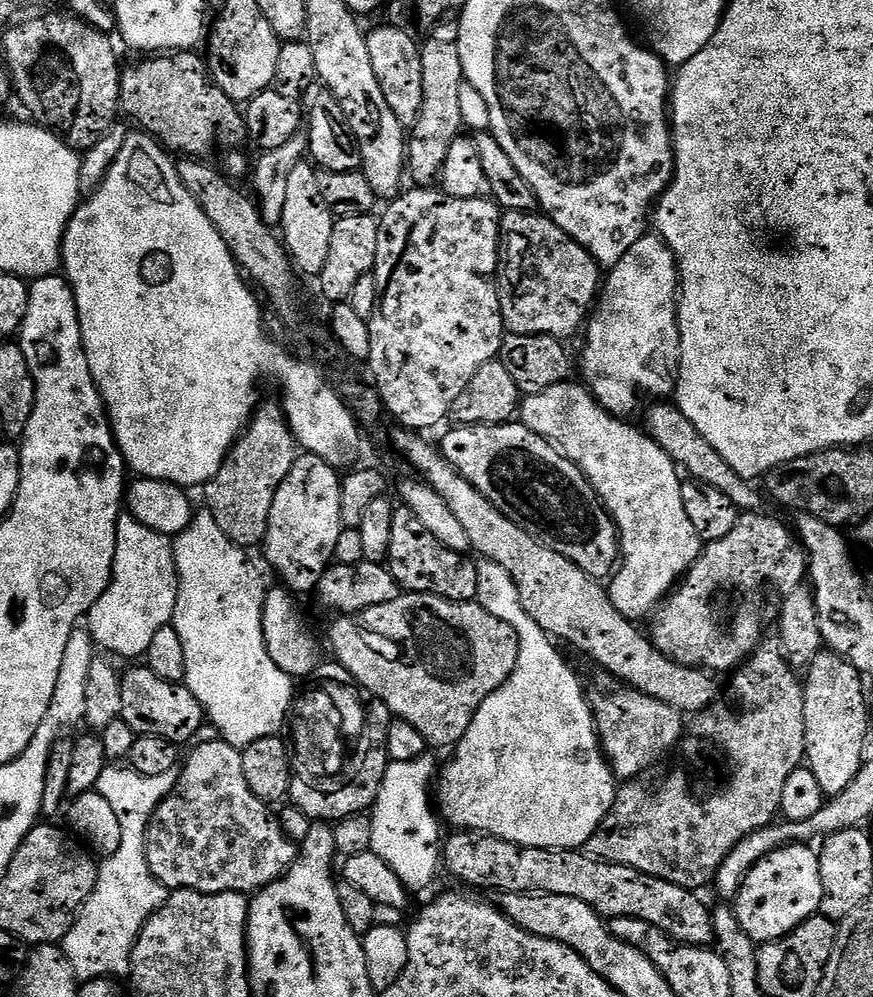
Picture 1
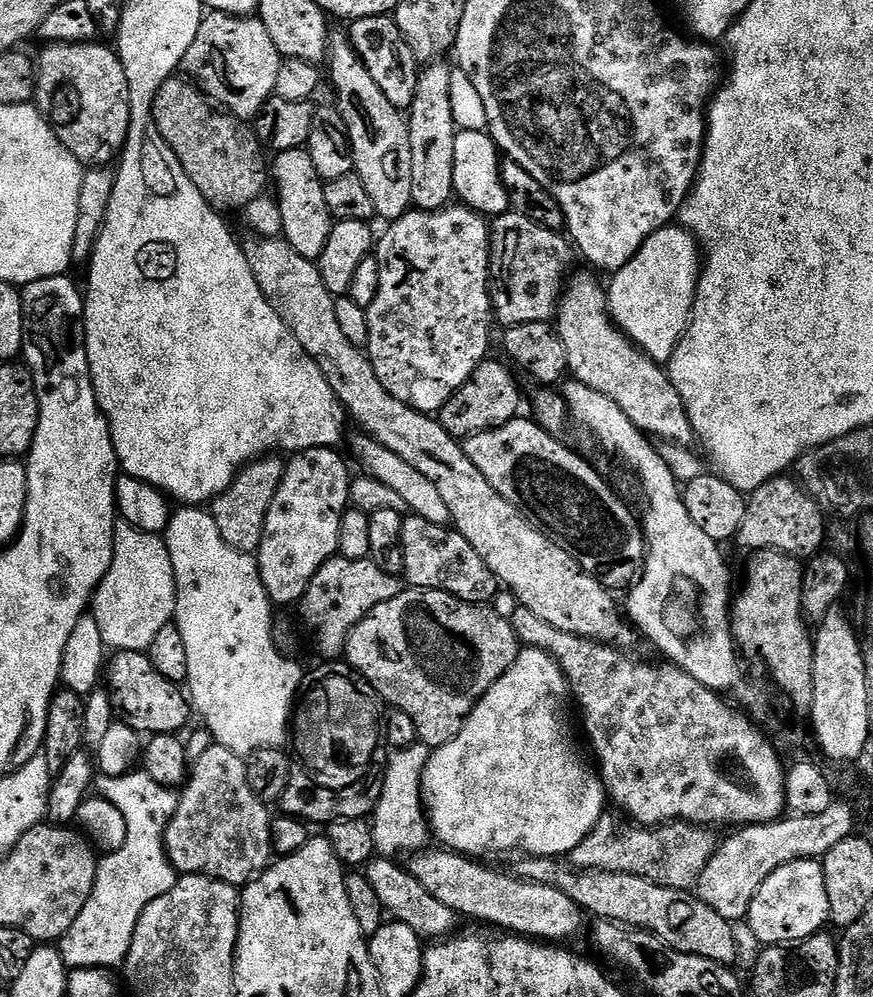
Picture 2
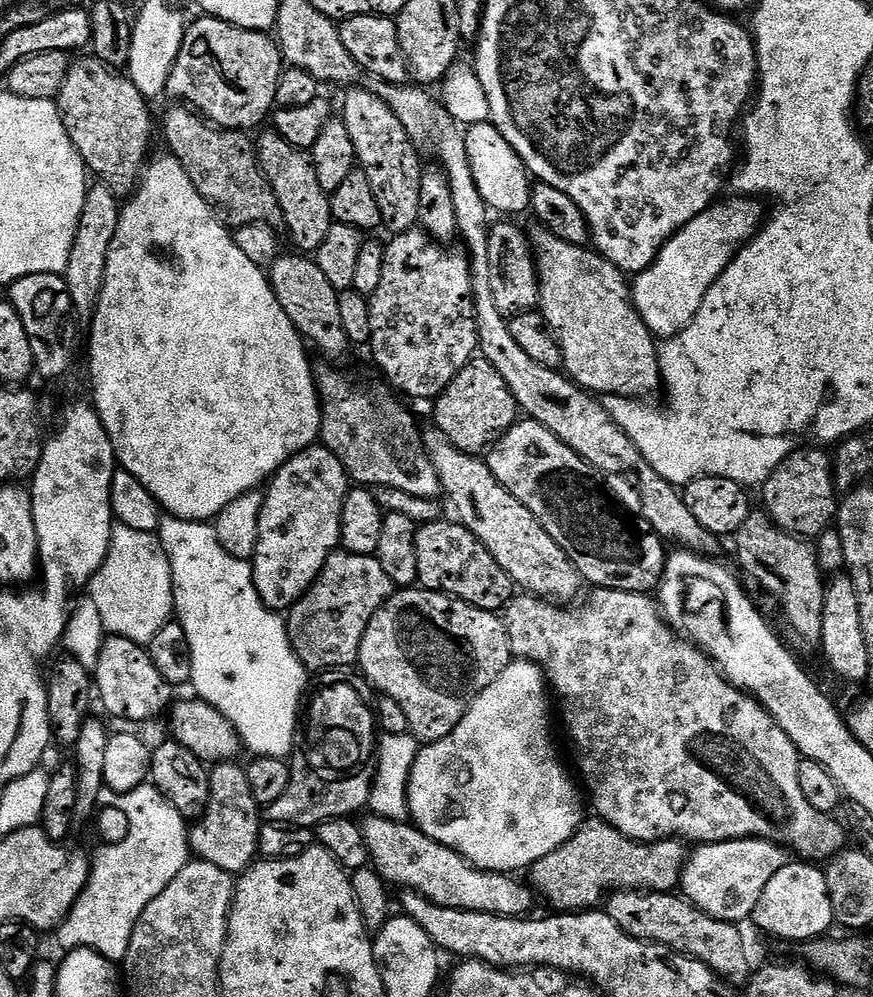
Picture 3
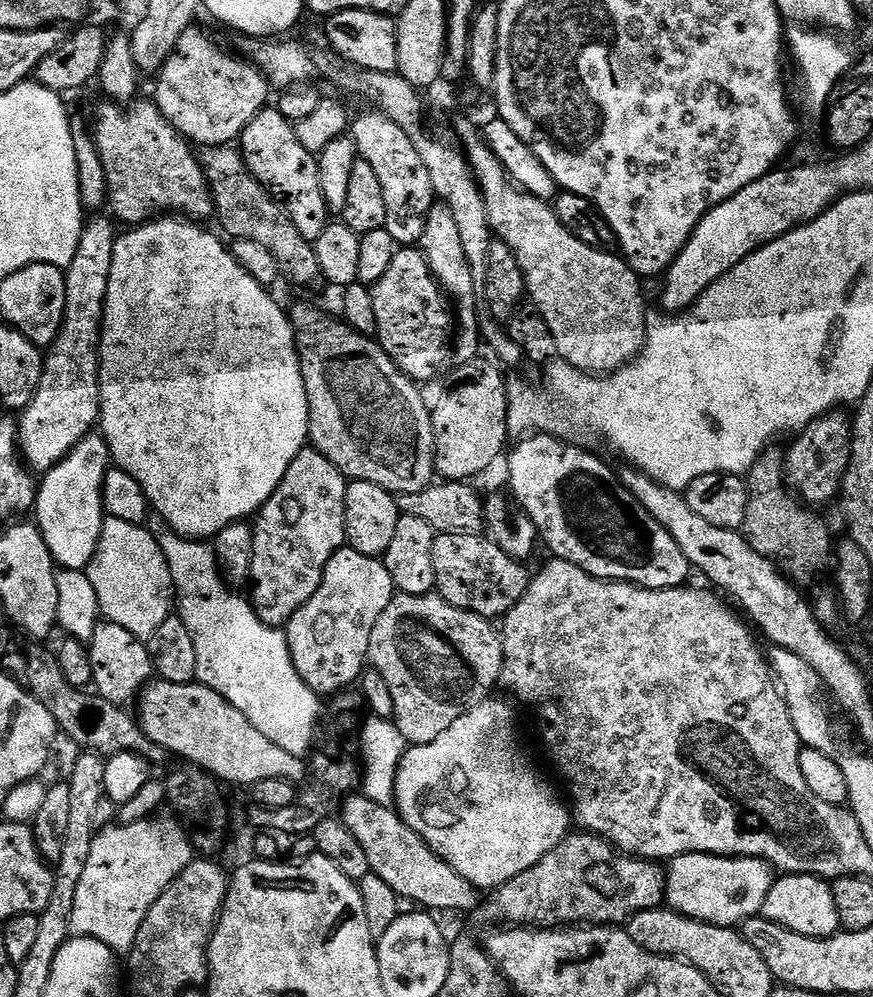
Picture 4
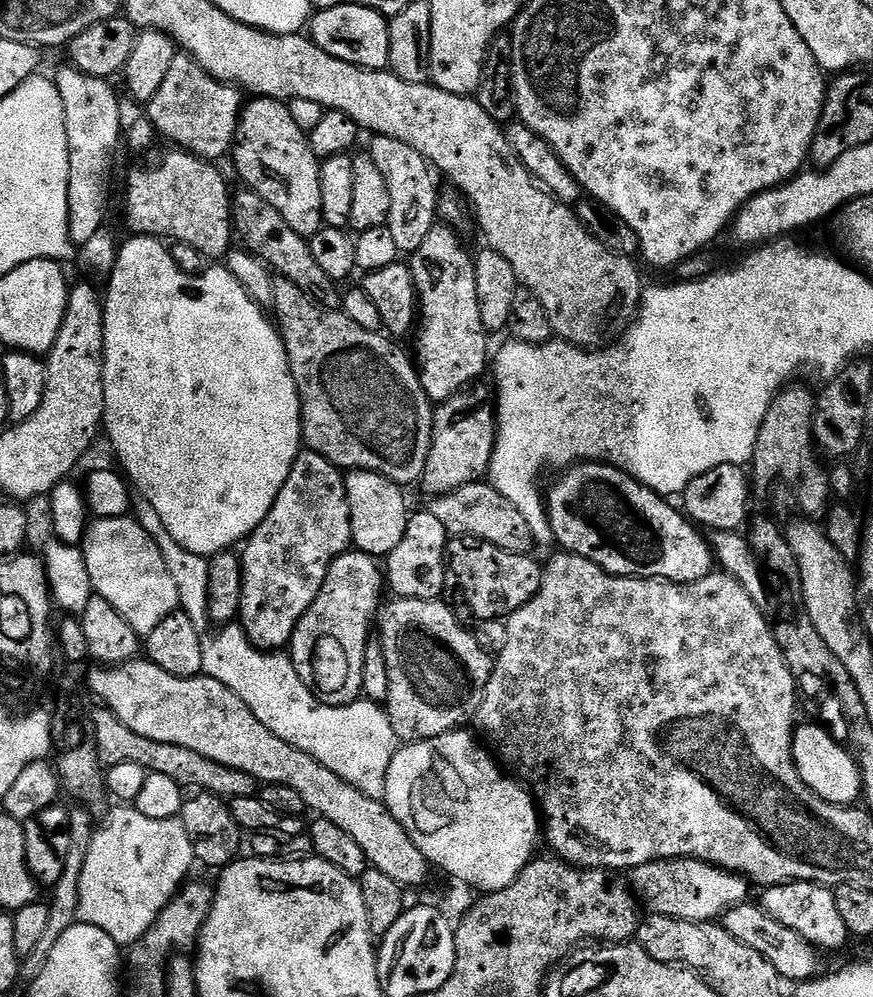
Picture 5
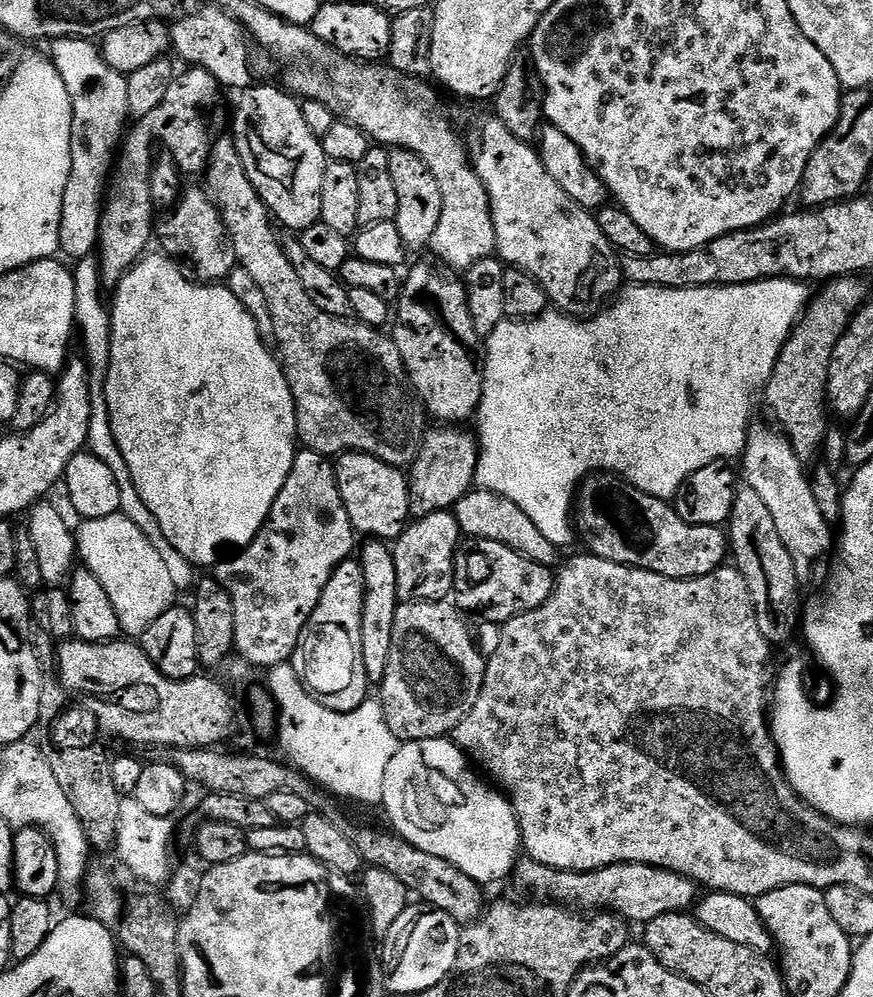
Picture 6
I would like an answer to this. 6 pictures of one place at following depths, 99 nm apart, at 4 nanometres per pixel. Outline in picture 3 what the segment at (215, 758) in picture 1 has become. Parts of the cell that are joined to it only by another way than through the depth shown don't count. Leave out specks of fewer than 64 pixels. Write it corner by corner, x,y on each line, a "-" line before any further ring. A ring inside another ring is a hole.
225,762
209,771
208,805
204,807
204,815
191,825
188,833
188,846
195,859
205,860
233,874
243,874
257,863
262,827
261,805
257,804
254,794
250,794
247,771
238,765

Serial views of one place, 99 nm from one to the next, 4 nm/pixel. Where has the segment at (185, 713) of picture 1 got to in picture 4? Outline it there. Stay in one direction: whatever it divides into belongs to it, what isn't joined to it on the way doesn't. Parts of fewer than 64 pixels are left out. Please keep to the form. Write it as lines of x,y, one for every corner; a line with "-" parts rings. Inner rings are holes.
107,622
97,626
94,630
94,638
86,643
92,671
91,687
95,695
106,698
106,702
114,702
121,706
131,705
131,700
133,703
139,697
154,676
147,643
130,634
130,630
125,630
123,626

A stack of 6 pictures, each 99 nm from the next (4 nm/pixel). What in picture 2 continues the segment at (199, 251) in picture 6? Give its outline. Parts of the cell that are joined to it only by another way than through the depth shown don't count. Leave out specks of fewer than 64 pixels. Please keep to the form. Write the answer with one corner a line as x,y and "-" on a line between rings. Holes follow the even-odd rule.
101,42
86,44
53,44
38,56
38,81
35,103
47,118
56,136
84,166
108,166
124,151
124,143
130,130
130,90
126,82
126,70
122,70
120,57
111,47

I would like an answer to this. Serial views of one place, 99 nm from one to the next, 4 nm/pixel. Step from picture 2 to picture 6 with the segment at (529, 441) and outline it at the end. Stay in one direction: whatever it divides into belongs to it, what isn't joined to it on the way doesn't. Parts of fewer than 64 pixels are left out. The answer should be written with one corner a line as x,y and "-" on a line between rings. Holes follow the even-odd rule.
593,474
580,485
579,492
576,493
574,501
574,532
577,537
584,539
584,544
591,555
598,558
606,558
610,562
618,562
619,564
628,564
632,568
641,568
642,570
650,570
654,574
662,574
666,578
674,578
675,580
689,580
690,578
702,578
706,574
710,574
714,570
718,570
729,559
730,545
725,529
720,526
698,526
686,522
676,512
675,507
667,500
659,500
653,496
648,496
642,490
635,488
633,484
625,484
623,480
611,474

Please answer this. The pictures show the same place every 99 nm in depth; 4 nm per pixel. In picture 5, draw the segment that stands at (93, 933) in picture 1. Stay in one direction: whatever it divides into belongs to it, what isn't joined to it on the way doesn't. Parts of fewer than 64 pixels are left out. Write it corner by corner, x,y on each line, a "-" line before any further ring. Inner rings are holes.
134,806
116,807
118,808
109,814
108,821
93,831
90,850
82,866
82,882
78,886
76,919
82,924
98,926
98,930
110,934
116,944
131,946
151,930
158,914
162,914
164,907
189,879
188,871
194,868
194,857
190,838
186,838
186,830
179,819
146,818
146,814
142,814

